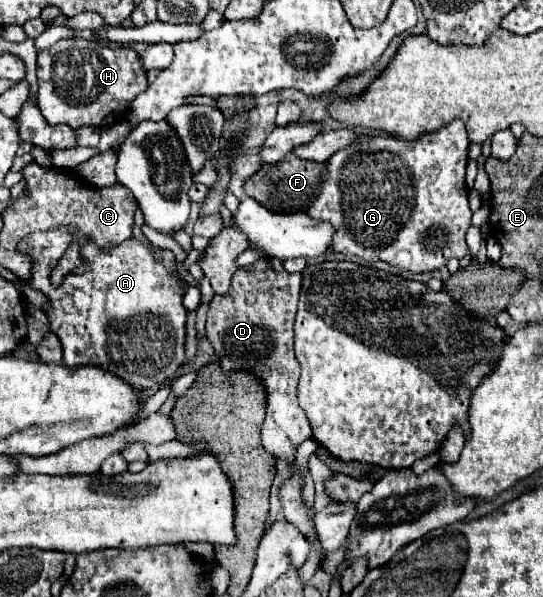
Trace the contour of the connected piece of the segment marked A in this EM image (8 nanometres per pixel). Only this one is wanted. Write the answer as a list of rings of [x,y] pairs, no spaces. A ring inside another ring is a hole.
[[[61,225],[27,235],[17,245],[33,263],[27,283],[49,299],[49,307],[43,313],[49,319],[51,333],[61,341],[63,363],[69,367],[97,363],[139,389],[157,387],[185,359],[185,283],[153,257],[153,245],[131,237],[113,251],[101,251],[87,241],[81,247],[83,265],[71,271],[61,285],[53,285],[49,281],[51,269],[71,241],[71,231]]]

